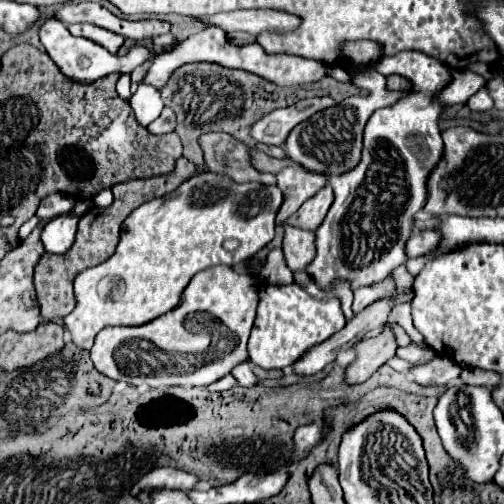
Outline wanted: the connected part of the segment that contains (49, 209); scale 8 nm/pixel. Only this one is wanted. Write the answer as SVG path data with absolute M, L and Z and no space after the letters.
M52 193L52 195L48 195L46 199L40 201L40 207L36 211L36 217L38 219L50 219L50 217L56 217L60 213L72 211L74 205L76 205L76 199L74 197Z

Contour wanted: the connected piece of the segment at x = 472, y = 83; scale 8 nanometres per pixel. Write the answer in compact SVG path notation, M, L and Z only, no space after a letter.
M450 69L450 75L452 75L452 83L448 83L448 87L440 89L438 103L445 105L466 103L480 87L486 84L486 80L482 76L472 73L470 69L462 69L462 71Z

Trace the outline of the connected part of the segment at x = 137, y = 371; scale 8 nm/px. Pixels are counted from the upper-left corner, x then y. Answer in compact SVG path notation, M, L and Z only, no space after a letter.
M218 265L196 273L186 289L180 295L180 303L156 317L150 323L138 327L108 327L96 335L94 347L90 351L94 367L114 381L126 381L136 387L166 387L166 385L194 385L206 387L226 373L240 361L248 359L246 343L256 317L258 305L258 285L260 281L252 279L246 273L238 273L232 267Z

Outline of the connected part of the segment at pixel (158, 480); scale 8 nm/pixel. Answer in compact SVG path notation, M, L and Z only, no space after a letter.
M156 467L152 469L148 475L144 475L144 479L140 479L134 487L132 487L132 495L138 495L140 491L148 491L148 489L158 489L158 487L172 487L172 489L192 489L192 485L198 483L198 477L188 475L184 471L178 469L168 469L168 467Z

